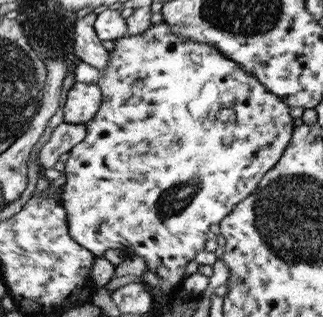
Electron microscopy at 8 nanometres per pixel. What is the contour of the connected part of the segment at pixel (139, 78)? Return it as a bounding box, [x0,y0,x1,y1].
[63,22,295,295]

